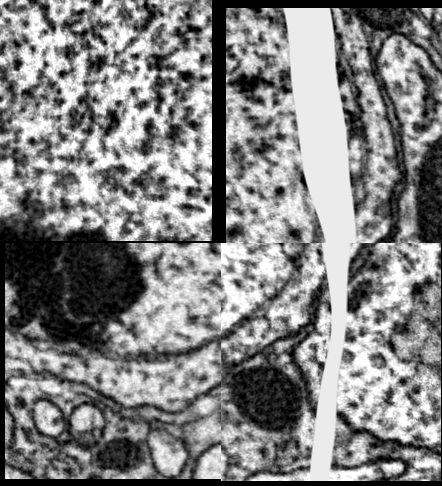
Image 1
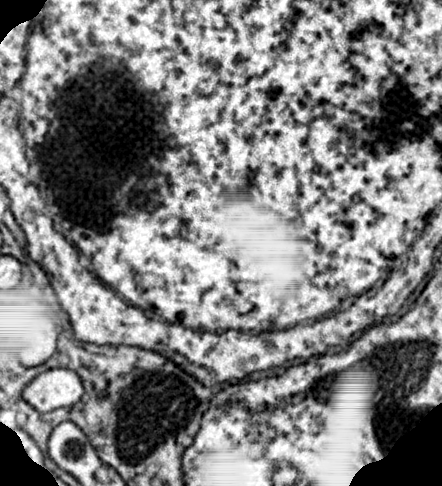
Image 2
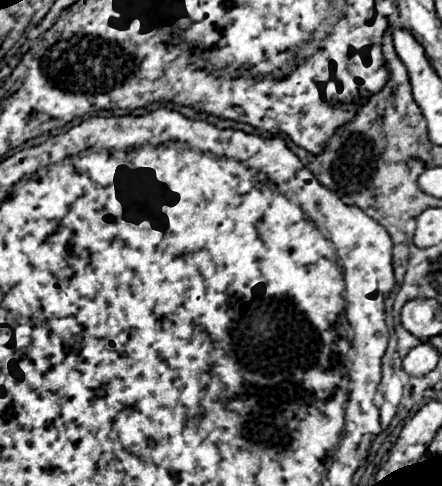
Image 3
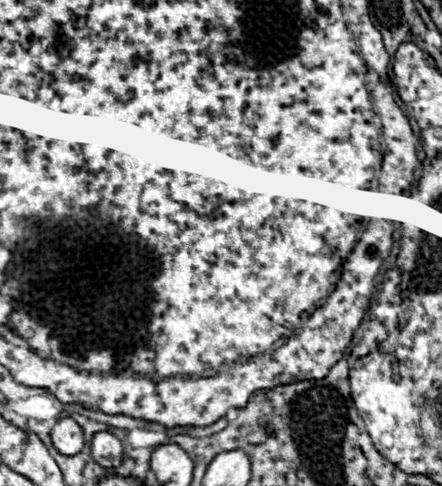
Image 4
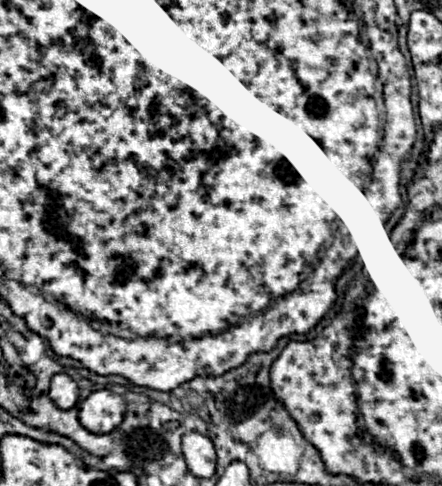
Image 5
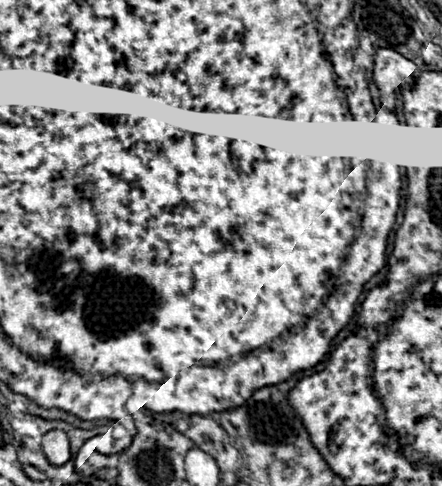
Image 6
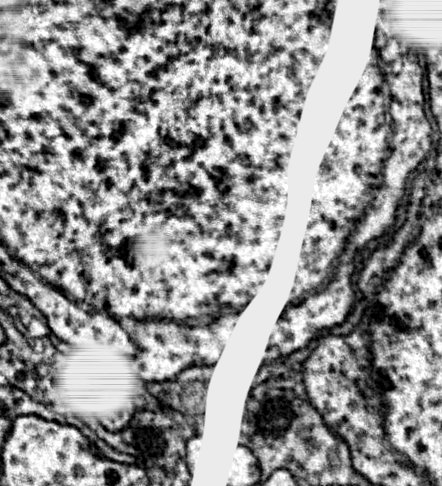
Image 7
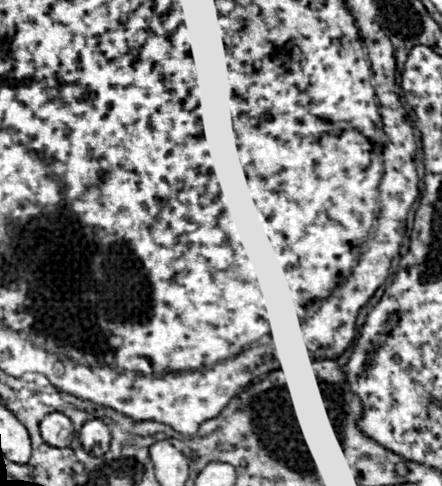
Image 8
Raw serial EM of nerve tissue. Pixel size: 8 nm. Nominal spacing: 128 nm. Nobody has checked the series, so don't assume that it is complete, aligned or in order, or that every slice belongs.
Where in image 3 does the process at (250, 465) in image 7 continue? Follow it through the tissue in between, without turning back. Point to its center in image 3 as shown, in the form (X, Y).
(435, 224)

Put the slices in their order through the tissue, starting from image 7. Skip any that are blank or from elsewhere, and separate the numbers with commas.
7, 5, 6, 3, 1, 8, 2, 4

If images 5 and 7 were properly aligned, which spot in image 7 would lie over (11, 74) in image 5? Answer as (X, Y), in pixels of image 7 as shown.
(6, 56)

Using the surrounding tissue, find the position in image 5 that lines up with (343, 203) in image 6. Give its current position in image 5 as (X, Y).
(361, 156)

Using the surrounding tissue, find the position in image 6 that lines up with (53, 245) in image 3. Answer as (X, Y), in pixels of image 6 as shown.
(277, 102)

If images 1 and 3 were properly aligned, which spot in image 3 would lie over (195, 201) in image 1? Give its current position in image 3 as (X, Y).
(168, 247)

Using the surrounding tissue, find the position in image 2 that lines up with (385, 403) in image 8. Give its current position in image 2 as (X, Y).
(206, 445)

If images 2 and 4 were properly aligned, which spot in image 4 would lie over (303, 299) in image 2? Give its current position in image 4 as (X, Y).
(330, 246)

